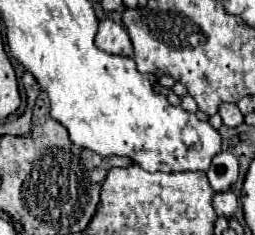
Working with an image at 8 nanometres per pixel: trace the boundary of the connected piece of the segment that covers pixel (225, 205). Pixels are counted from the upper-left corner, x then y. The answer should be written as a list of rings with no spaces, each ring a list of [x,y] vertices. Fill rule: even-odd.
[[[233,189],[215,193],[215,197],[213,197],[213,209],[217,211],[217,215],[231,217],[231,215],[235,215],[237,207],[239,207],[239,205],[237,205],[237,195],[233,193]]]

